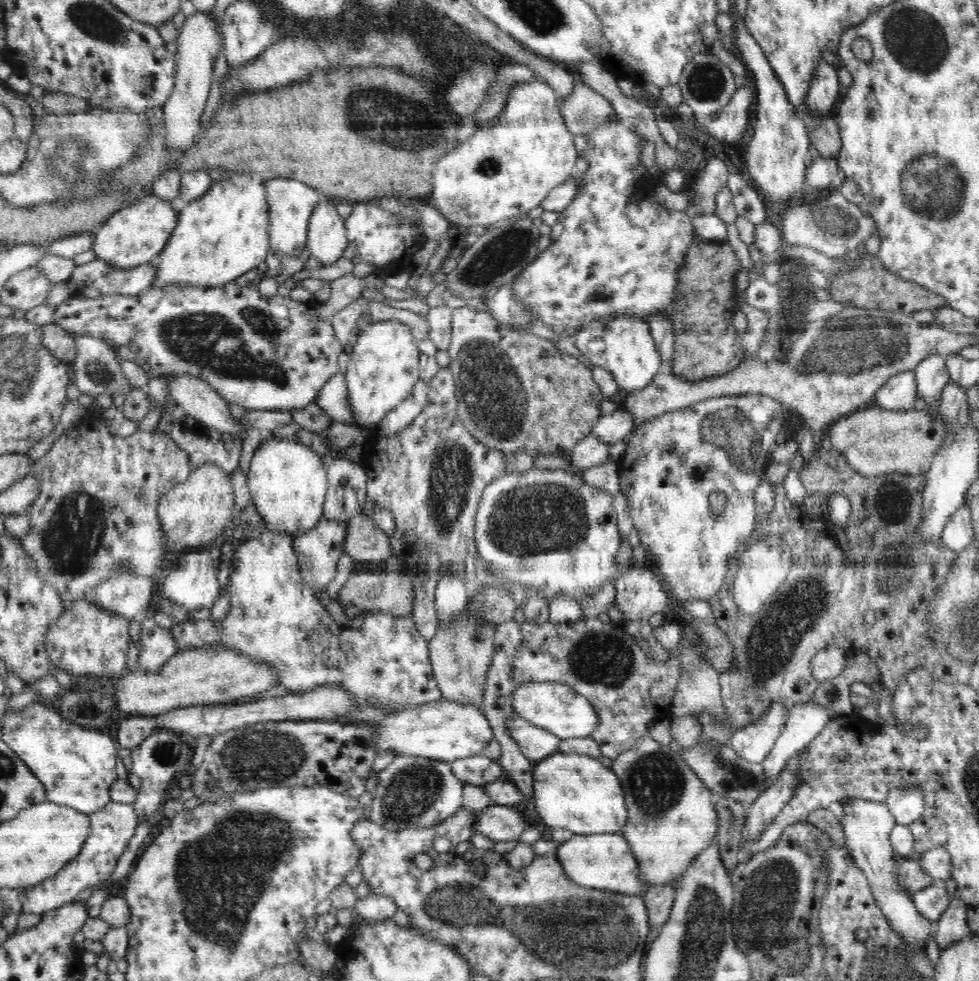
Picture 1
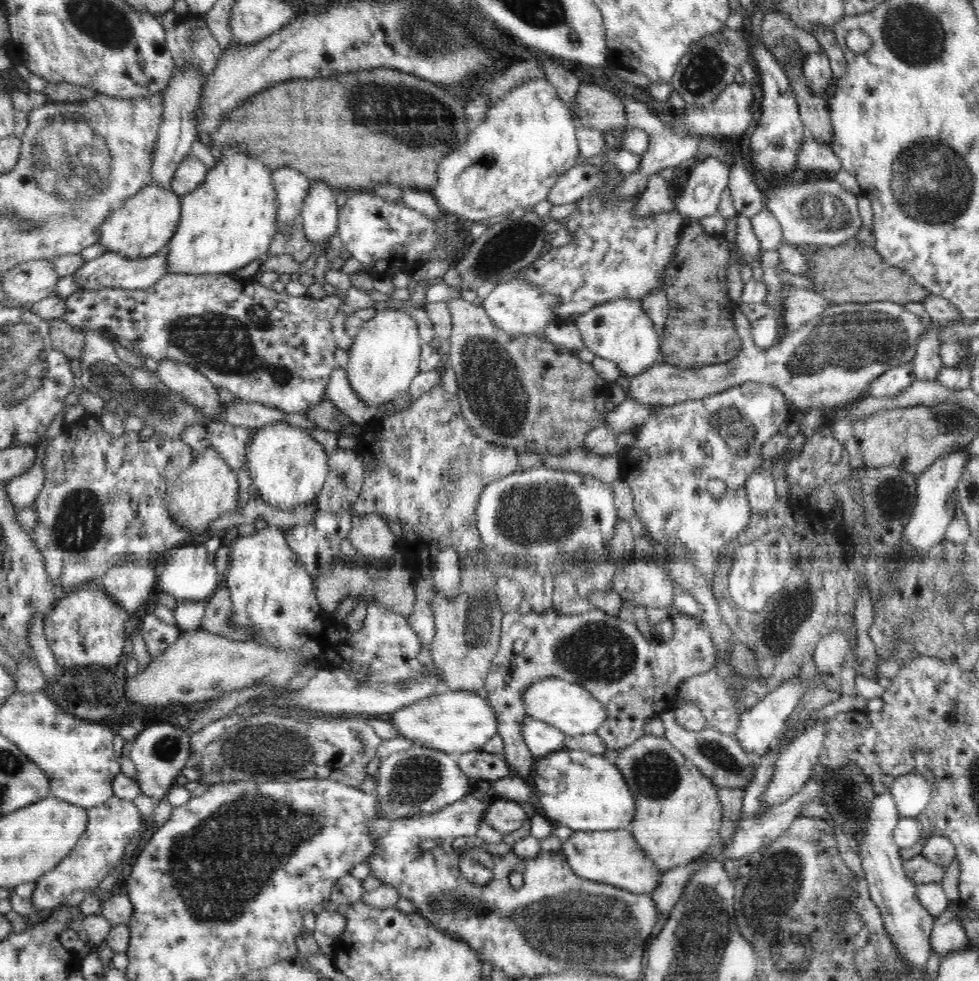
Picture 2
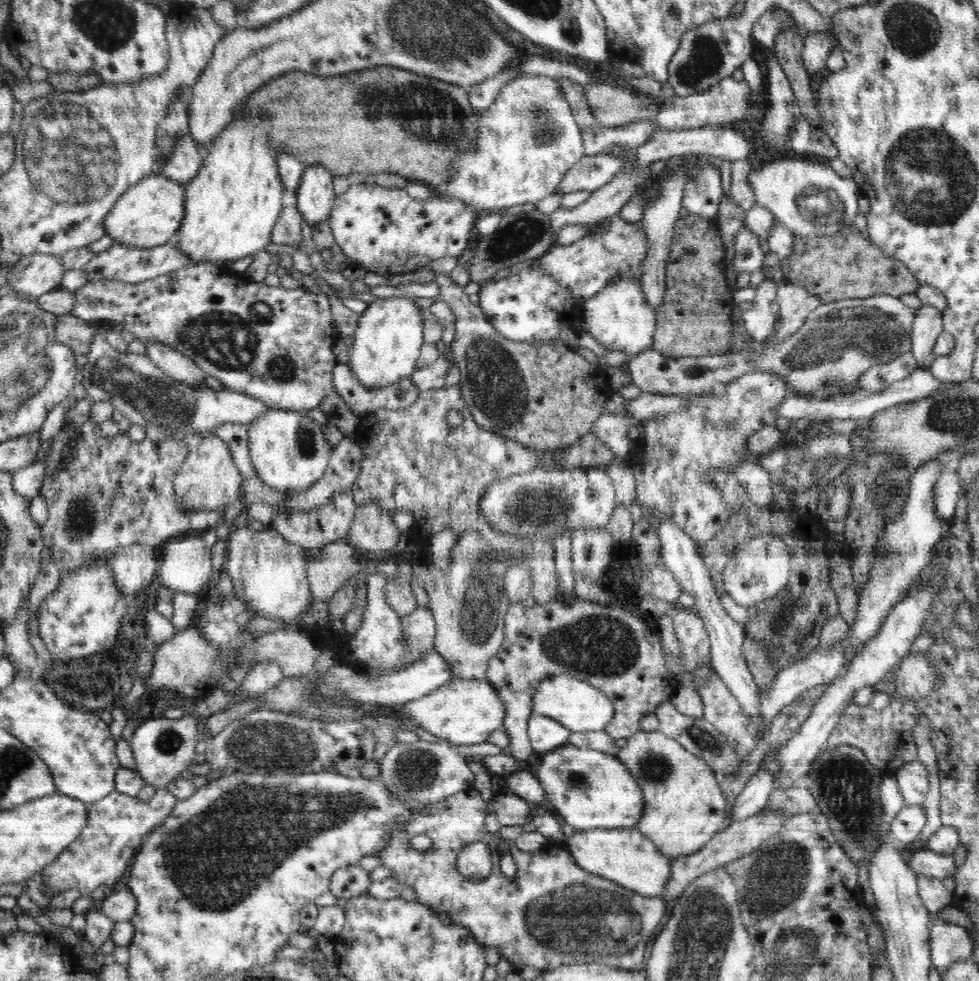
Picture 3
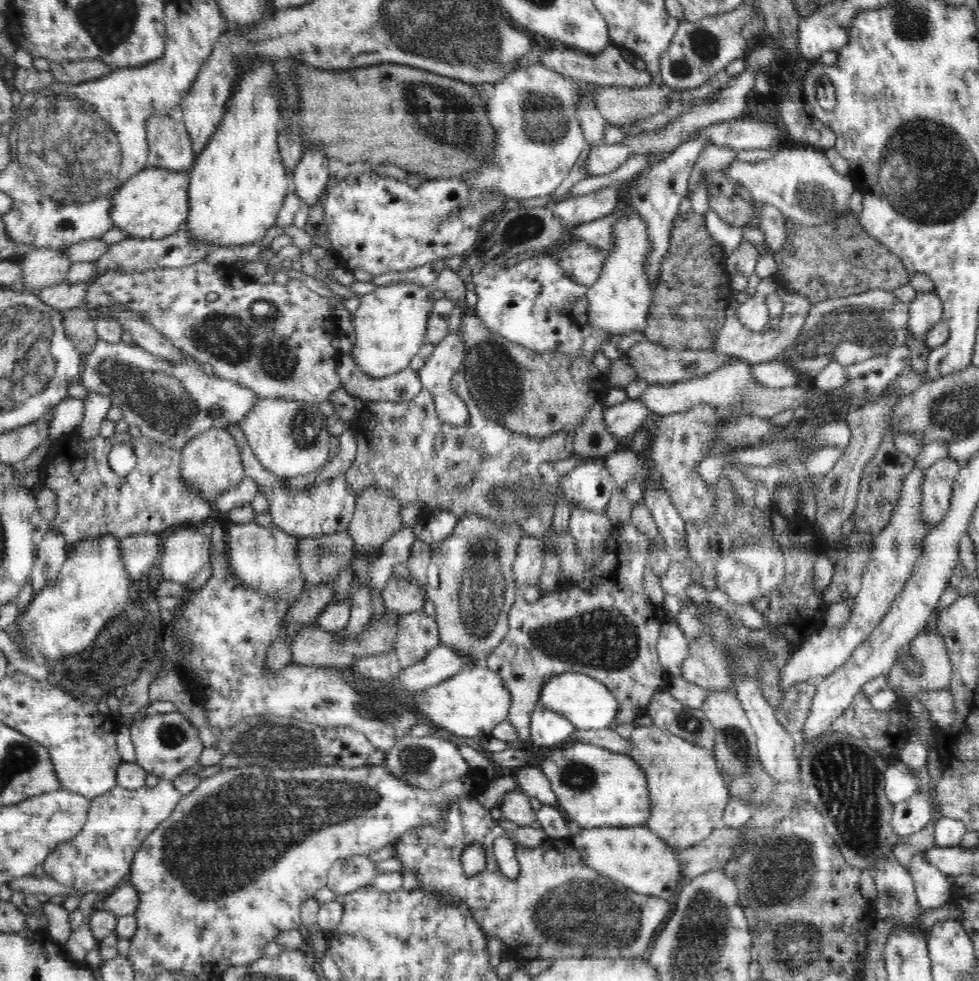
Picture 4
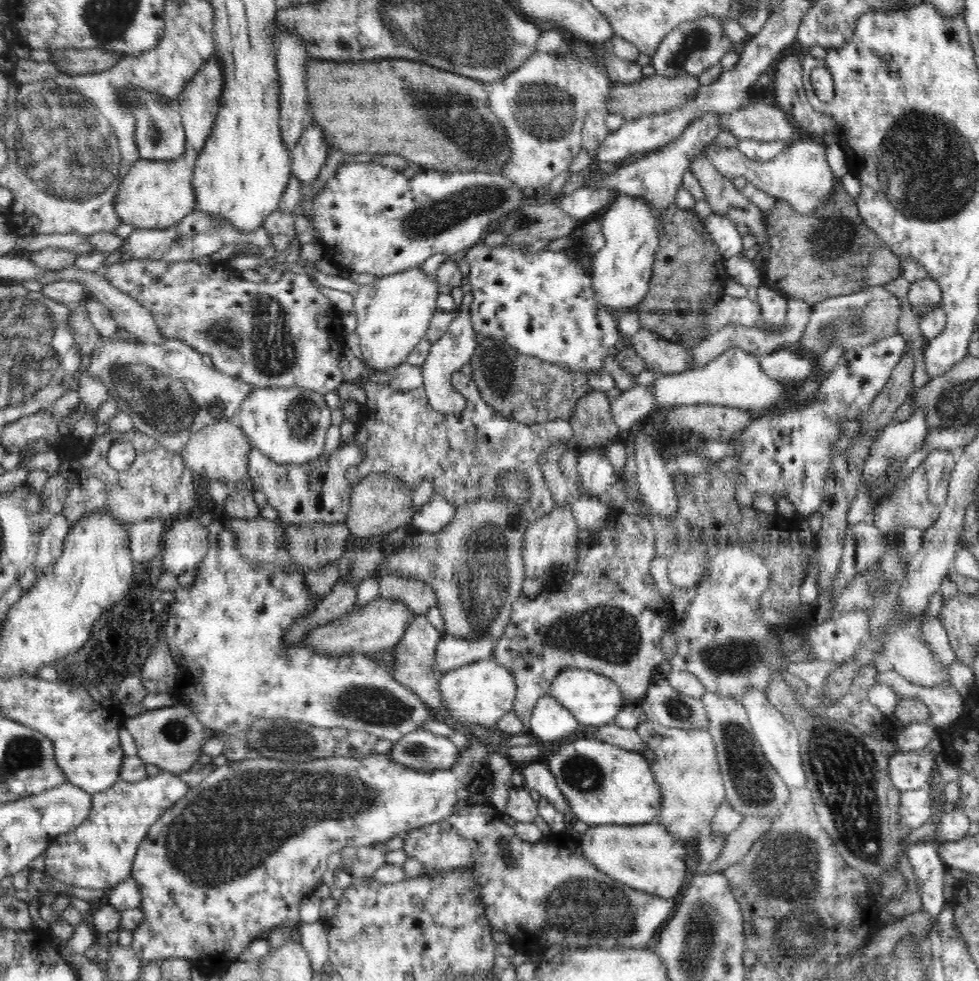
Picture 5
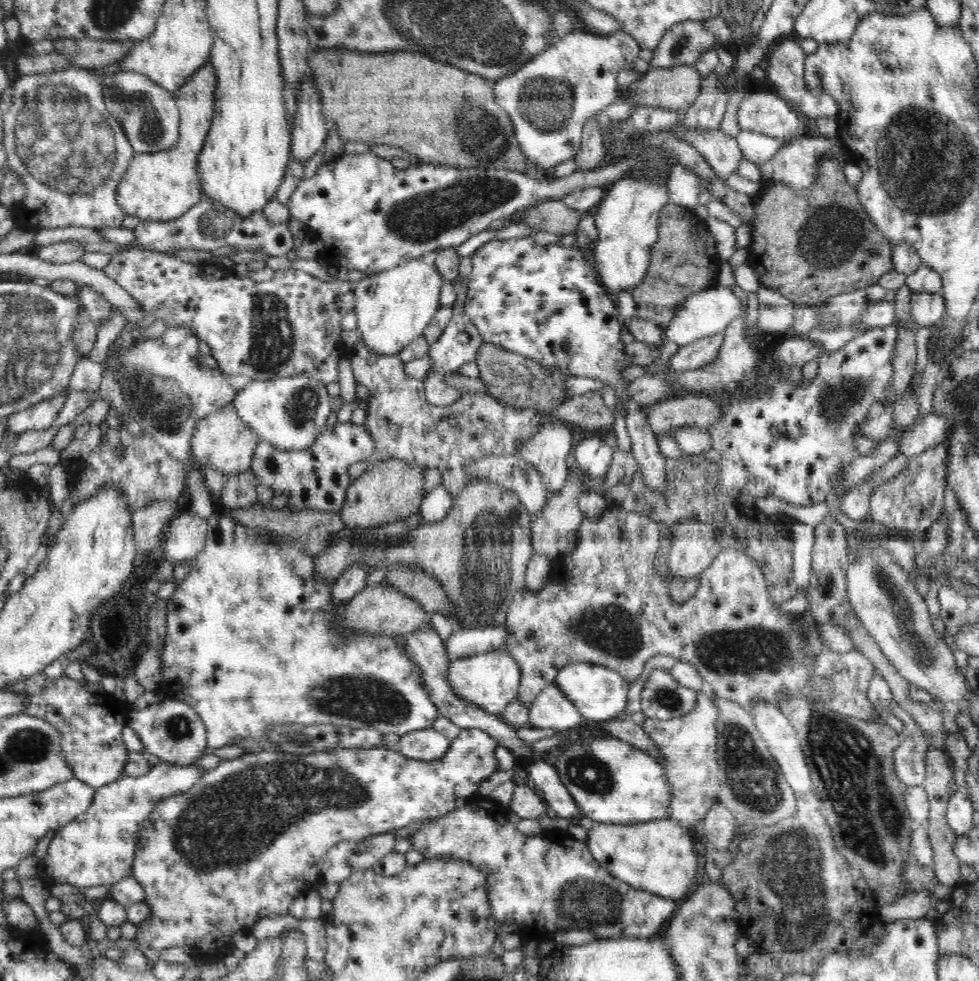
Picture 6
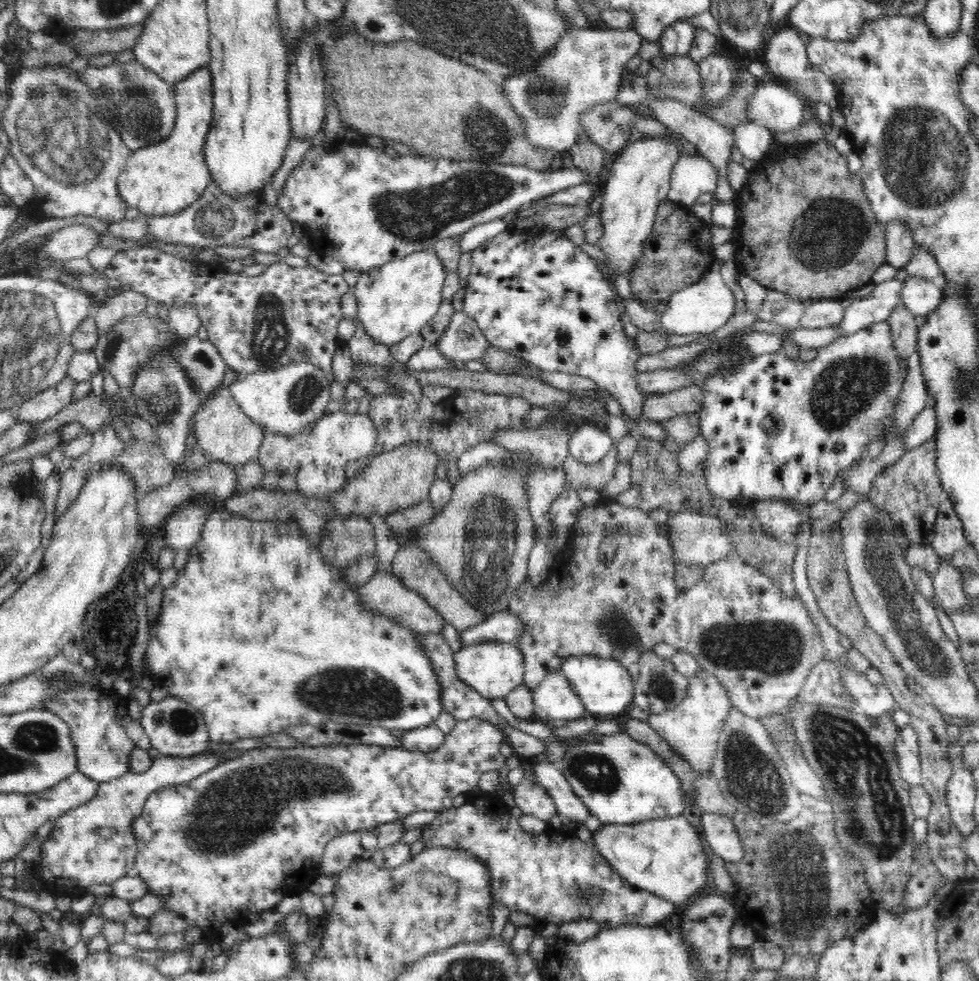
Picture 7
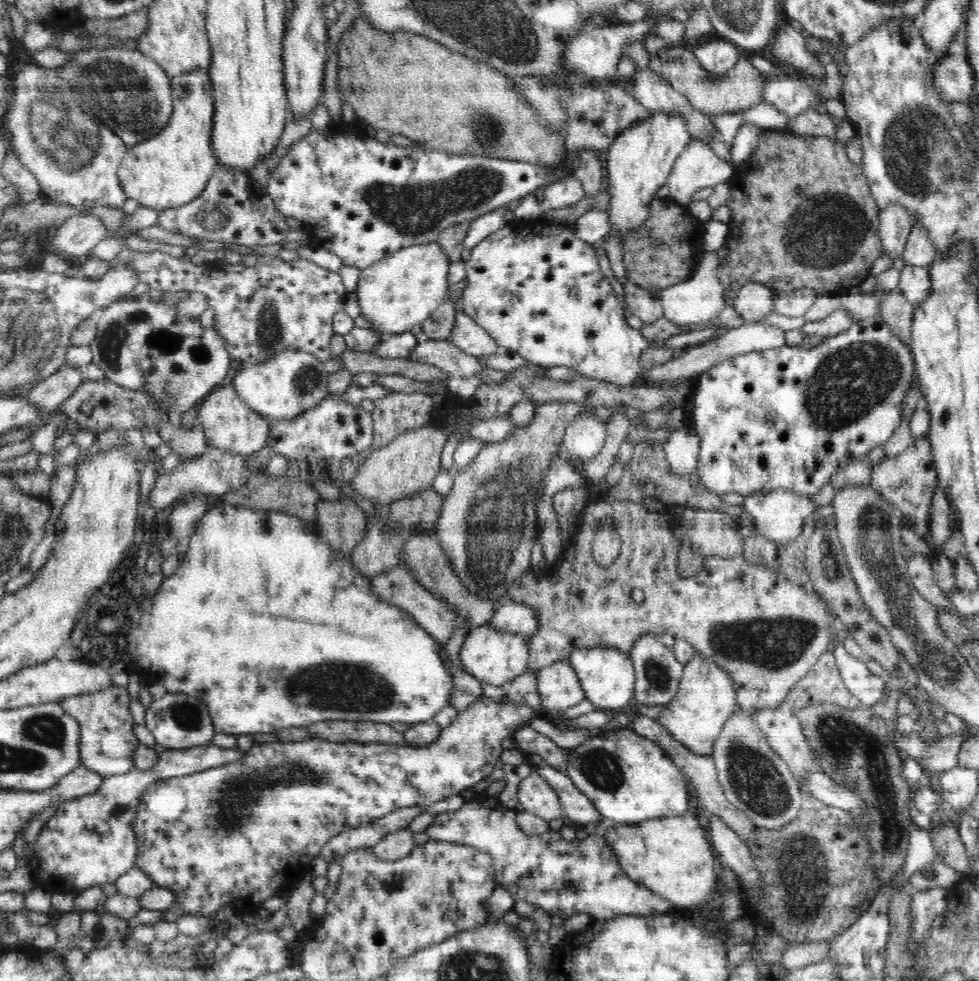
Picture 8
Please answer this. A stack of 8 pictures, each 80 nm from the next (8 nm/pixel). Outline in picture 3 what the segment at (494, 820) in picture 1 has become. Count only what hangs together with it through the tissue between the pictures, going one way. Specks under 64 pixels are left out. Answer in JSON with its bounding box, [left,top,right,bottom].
[489,792,533,826]

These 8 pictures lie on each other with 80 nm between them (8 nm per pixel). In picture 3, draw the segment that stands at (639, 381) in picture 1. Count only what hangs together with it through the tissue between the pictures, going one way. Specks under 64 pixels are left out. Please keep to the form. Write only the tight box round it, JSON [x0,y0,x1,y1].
[580,275,656,362]

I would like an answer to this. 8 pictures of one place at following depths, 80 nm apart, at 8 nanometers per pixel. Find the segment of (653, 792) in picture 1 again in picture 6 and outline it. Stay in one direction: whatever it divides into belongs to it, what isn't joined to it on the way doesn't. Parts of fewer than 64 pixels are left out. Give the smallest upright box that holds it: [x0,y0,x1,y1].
[642,682,720,833]

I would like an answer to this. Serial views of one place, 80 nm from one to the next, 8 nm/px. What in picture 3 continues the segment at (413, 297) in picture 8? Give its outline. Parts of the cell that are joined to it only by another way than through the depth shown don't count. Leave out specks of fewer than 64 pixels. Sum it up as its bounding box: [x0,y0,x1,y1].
[348,296,424,389]

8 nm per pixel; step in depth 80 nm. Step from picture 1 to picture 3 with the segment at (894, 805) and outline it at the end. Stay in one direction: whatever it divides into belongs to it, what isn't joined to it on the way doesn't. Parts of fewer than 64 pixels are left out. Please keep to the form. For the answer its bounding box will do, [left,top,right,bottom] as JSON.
[896,758,930,806]

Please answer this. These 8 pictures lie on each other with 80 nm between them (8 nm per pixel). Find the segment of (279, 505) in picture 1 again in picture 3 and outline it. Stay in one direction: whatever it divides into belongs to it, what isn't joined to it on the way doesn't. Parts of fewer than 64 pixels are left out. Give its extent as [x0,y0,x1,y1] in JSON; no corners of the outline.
[248,407,333,493]

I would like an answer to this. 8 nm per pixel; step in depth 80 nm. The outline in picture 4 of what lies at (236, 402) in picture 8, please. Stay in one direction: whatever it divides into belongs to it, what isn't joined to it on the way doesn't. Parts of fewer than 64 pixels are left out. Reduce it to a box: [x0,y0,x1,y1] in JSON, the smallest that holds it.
[180,427,245,505]

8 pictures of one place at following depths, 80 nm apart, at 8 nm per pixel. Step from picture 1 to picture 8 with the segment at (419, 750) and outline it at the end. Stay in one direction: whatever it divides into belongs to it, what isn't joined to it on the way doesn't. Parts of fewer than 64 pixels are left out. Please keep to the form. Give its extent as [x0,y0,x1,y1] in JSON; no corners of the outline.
[459,623,528,686]

